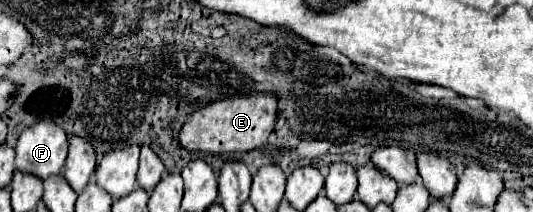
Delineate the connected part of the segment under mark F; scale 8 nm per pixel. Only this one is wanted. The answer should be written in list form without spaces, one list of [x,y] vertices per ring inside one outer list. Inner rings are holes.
[[[40,122],[26,128],[16,144],[16,170],[46,180],[64,168],[68,138],[56,124]]]

